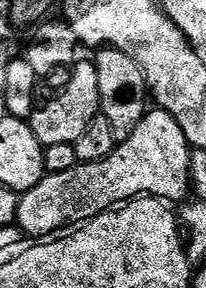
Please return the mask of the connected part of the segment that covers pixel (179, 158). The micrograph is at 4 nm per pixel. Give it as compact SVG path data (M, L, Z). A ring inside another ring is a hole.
M161 108L144 113L142 122L130 135L123 137L105 160L76 163L62 174L48 174L31 190L20 196L16 224L27 225L27 233L36 238L56 234L56 225L85 217L92 220L105 212L143 195L165 202L180 200L190 192L188 157L190 145L182 126Z

